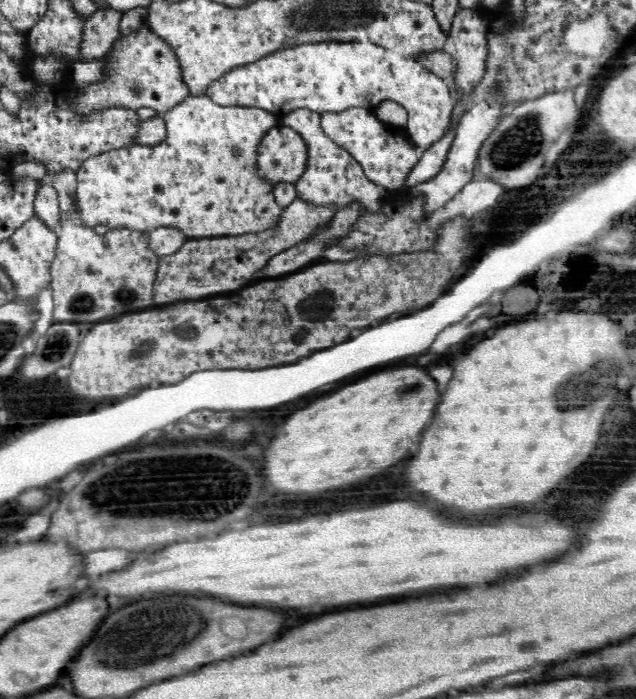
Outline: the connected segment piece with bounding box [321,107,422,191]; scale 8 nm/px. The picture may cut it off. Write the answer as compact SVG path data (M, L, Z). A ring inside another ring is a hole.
M354 107L342 112L324 112L321 113L321 125L324 132L338 146L347 150L361 164L364 174L371 181L385 187L386 190L401 190L404 184L406 184L408 174L410 174L412 168L420 160L422 154L416 144L410 139L406 126L384 123L373 110Z

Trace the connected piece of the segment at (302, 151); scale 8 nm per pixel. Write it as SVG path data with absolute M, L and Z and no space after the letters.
M279 124L270 128L262 142L260 142L257 167L260 168L264 179L273 185L276 182L295 183L305 172L307 156L306 142L300 137L300 133L284 124Z

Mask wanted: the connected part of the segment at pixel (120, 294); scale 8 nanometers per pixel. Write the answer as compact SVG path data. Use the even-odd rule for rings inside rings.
M64 168L51 178L59 196L61 219L57 227L57 253L52 261L53 322L96 322L108 316L134 314L152 304L159 256L150 251L146 231L121 229L100 235L82 226L75 212L77 173Z

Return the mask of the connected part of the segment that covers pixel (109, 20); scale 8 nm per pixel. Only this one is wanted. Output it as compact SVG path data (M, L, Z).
M100 9L89 16L82 30L78 61L93 61L106 57L114 40L119 38L118 30L123 13L116 9Z

